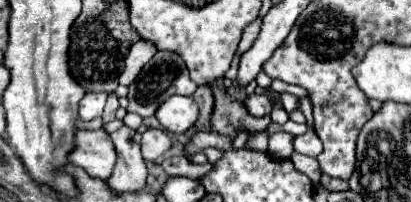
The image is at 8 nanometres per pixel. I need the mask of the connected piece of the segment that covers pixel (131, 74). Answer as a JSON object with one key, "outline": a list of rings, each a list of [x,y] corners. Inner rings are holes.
{"outline":[[[140,39],[138,43],[134,43],[126,57],[126,65],[120,75],[120,83],[130,85],[136,79],[136,75],[140,73],[140,69],[154,57],[154,53],[156,53],[156,47],[152,43],[148,43],[146,39]]]}

